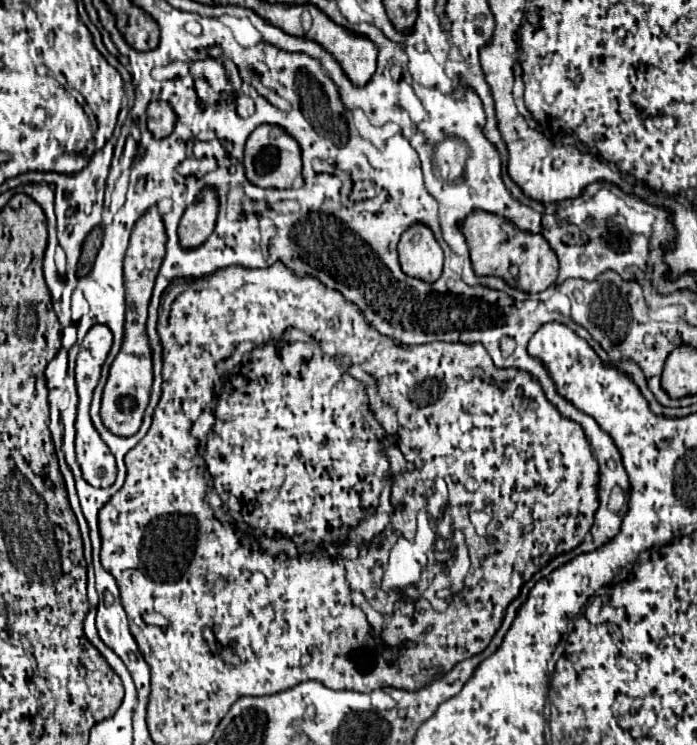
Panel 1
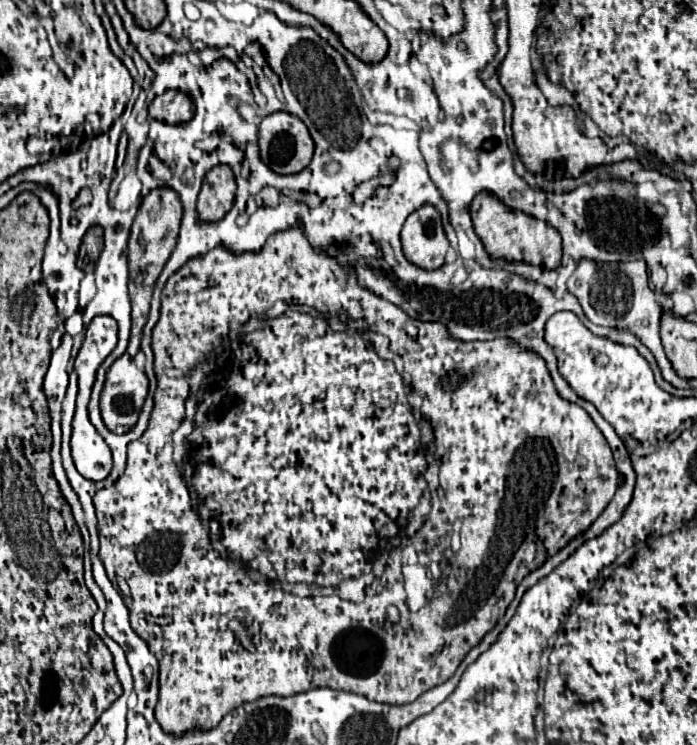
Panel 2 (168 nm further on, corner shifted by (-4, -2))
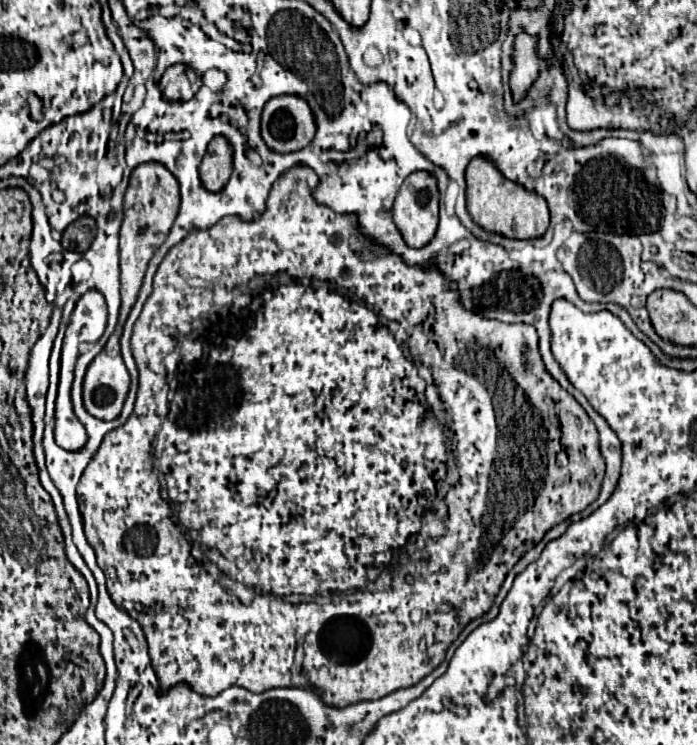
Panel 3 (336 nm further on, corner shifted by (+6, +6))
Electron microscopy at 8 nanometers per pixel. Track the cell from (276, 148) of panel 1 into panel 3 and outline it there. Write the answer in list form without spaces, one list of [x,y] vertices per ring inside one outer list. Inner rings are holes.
[[[295,94],[271,98],[261,116],[261,136],[275,152],[295,152],[305,148],[317,132],[309,102]]]

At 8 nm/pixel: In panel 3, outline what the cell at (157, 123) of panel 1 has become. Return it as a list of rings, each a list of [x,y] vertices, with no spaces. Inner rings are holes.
[[[182,63],[170,66],[161,78],[161,92],[167,100],[182,100],[183,94],[190,94],[193,98],[194,92],[201,88],[201,78],[195,74],[191,66]]]

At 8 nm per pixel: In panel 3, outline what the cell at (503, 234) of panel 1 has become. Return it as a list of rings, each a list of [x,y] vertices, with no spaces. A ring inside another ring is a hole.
[[[485,156],[473,158],[467,166],[467,210],[479,226],[507,238],[539,238],[549,226],[549,208],[545,198],[505,178]]]

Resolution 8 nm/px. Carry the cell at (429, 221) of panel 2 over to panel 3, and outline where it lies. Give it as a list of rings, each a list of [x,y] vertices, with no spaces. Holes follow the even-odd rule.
[[[417,170],[405,178],[393,204],[393,220],[411,248],[421,248],[435,236],[439,222],[439,190],[437,178],[431,172]]]

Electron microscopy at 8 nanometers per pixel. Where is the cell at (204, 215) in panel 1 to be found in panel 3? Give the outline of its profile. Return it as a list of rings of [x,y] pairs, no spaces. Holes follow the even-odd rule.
[[[217,136],[213,138],[213,142],[209,142],[207,154],[199,166],[203,186],[211,192],[219,192],[229,180],[231,170],[233,170],[233,148],[229,146],[229,140],[225,136]]]

